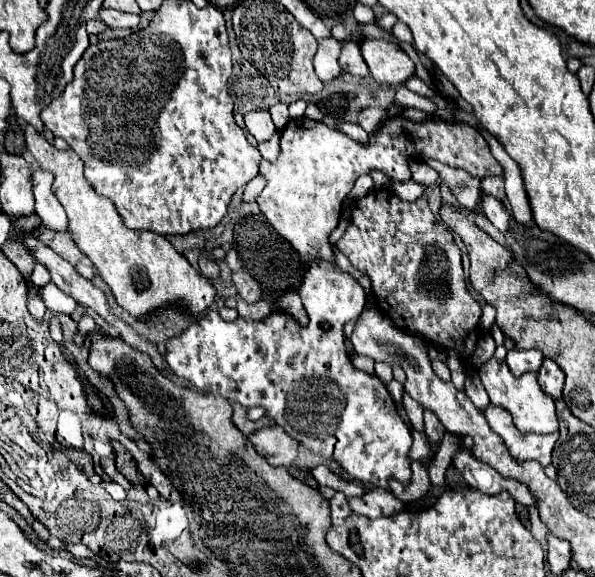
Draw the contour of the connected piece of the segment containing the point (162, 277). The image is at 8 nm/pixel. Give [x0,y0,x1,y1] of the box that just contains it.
[24,126,216,322]

